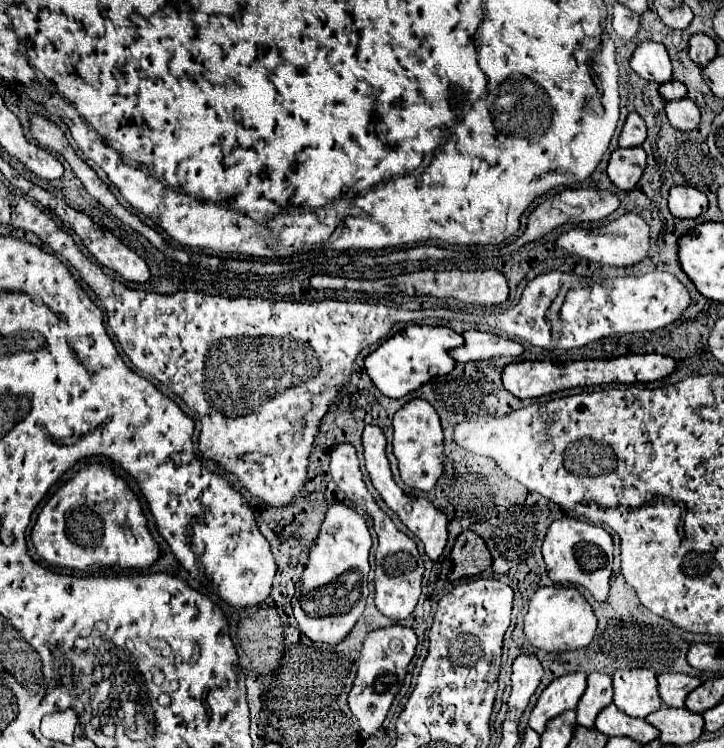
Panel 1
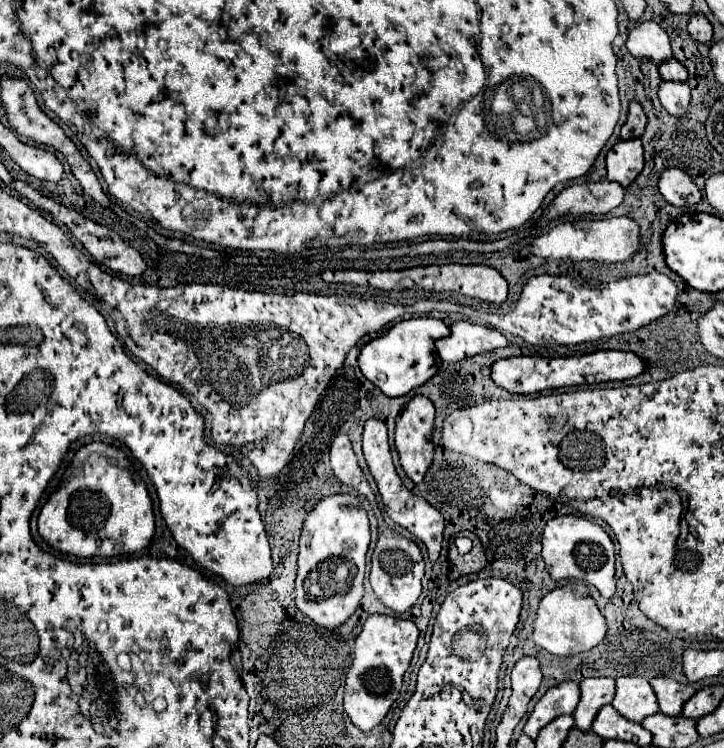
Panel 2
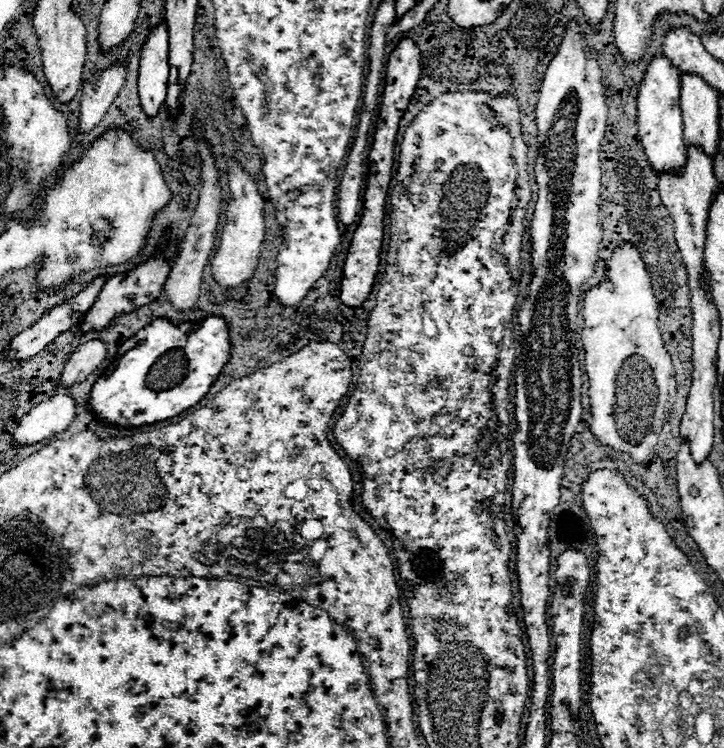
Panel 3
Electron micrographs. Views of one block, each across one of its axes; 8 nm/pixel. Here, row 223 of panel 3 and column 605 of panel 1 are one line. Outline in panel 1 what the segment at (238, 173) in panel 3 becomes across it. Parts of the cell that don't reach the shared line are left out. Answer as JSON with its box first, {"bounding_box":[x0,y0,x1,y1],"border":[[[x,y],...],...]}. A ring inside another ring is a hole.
{"bounding_box":[556,214,650,266],"border":[[[622,214],[618,220],[608,222],[600,228],[594,230],[582,230],[582,228],[572,228],[568,232],[564,232],[562,236],[558,236],[556,240],[564,250],[578,254],[582,258],[588,258],[592,262],[600,262],[600,264],[610,264],[610,266],[634,266],[638,262],[642,262],[648,254],[650,248],[650,228],[644,222],[642,216],[638,214]]]}

